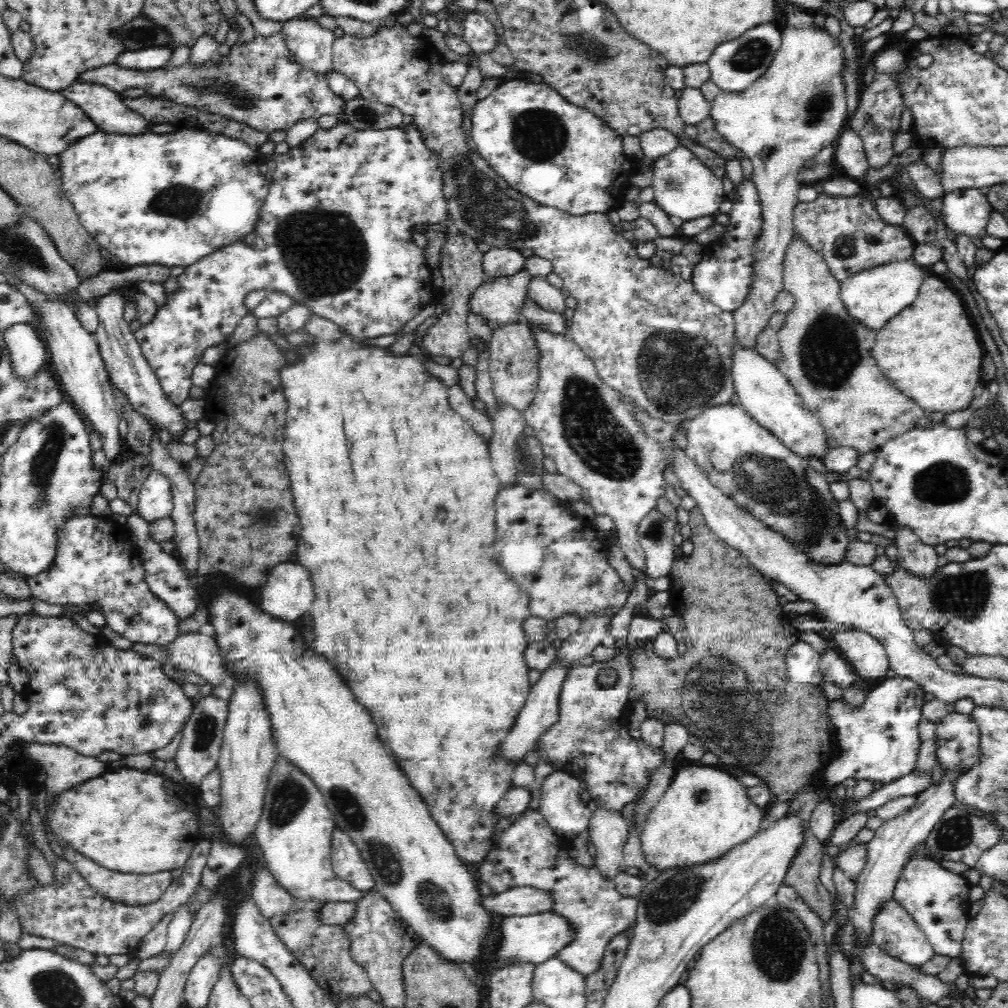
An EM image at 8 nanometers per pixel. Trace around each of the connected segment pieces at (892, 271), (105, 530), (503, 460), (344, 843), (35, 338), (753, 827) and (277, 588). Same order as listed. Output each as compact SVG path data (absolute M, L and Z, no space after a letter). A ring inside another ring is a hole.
M911 258L875 266L840 282L839 298L853 320L877 334L892 316L896 316L904 306L914 302L920 284L930 273L930 270L914 265Z
M76 515L62 525L57 532L56 554L51 566L36 576L26 577L34 597L48 604L100 604L108 627L133 643L165 647L182 634L178 617L150 590L140 550L133 543L126 526L115 522L111 517L93 515Z
M500 405L493 419L493 436L487 443L491 464L501 486L512 486L516 481L516 440L527 426L524 415L514 407Z
M337 825L332 834L331 862L336 877L344 879L353 888L362 892L375 888L359 849Z
M20 323L13 324L4 333L4 341L10 357L15 376L22 381L32 378L44 364L48 364L45 342L38 334L37 328Z
M708 766L675 772L674 780L643 826L641 851L646 862L664 874L670 868L716 862L732 848L748 842L759 831L767 809L755 806L744 792L744 786L734 776Z
M284 562L272 568L268 582L261 587L262 602L259 606L269 616L284 622L293 623L304 614L304 610L310 610L312 598L314 598L314 586L310 582L310 574L300 564Z

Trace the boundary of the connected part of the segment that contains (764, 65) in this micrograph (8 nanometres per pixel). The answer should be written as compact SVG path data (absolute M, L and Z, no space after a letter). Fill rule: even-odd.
M764 22L764 26L756 26L752 30L748 30L746 34L742 34L740 38L732 40L732 42L724 42L720 44L714 54L707 60L709 72L711 72L710 80L721 91L730 93L742 92L746 90L761 74L768 70L776 51L781 45L780 29L773 22Z

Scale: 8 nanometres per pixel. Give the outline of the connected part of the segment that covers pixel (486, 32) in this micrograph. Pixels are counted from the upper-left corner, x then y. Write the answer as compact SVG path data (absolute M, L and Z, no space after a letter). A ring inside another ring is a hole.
M476 10L471 11L465 17L462 37L477 55L480 52L491 52L492 48L496 46L496 42L500 40L490 21Z

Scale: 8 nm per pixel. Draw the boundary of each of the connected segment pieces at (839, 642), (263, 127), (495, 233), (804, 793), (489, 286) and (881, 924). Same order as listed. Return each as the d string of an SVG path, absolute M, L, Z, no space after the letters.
M858 629L833 633L832 638L860 680L885 678L889 657L879 640Z
M277 32L269 37L256 34L252 42L236 44L230 56L220 62L220 66L208 62L200 68L184 64L170 72L164 72L163 69L142 72L104 64L96 69L84 70L75 82L96 83L116 92L142 88L150 96L162 96L162 99L173 100L176 104L194 106L198 111L214 112L230 120L246 123L267 135L279 128L287 131L292 124L303 119L318 119L322 115L334 115L342 121L344 99L330 90L324 74L289 60L290 55L282 33Z
M400 26L380 28L371 37L336 37L333 42L332 68L350 78L364 100L394 106L402 111L402 115L412 116L413 126L421 133L425 146L439 156L445 204L449 219L453 220L452 227L463 236L487 242L490 247L519 251L526 248L552 263L552 270L562 278L564 288L577 302L568 336L592 360L606 386L630 399L650 417L675 426L712 406L729 404L735 394L731 377L735 347L732 313L702 298L693 281L684 281L669 268L656 267L650 259L639 257L622 232L614 231L607 215L568 214L556 207L538 205L520 191L508 187L492 166L478 154L472 154L464 142L457 87L444 82L440 74L440 68L446 62L430 40L412 38Z
M699 507L690 511L688 524L692 533L693 553L673 562L668 590L669 605L685 622L683 636L686 650L681 657L664 659L656 656L654 650L644 650L643 644L637 644L629 656L632 669L629 702L643 700L650 718L657 718L666 725L676 722L683 724L689 734L702 741L706 751L718 756L721 764L752 772L771 790L771 806L787 801L790 803L787 814L801 818L804 842L791 862L784 885L796 890L797 896L825 923L833 912L830 894L819 878L825 844L820 843L810 831L810 818L821 802L816 793L817 778L834 759L829 700L821 688L791 684L784 652L792 642L796 642L800 632L792 626L787 613L778 605L779 596L772 591L763 573L739 550L730 547L712 532Z
M525 268L512 274L512 276L488 277L480 284L470 300L468 300L468 312L482 316L487 320L488 329L494 334L494 330L503 326L508 326L508 322L522 322L522 311L525 302L528 300L528 285L532 276Z
M893 896L880 904L872 930L874 945L904 964L918 966L935 955L916 922Z

